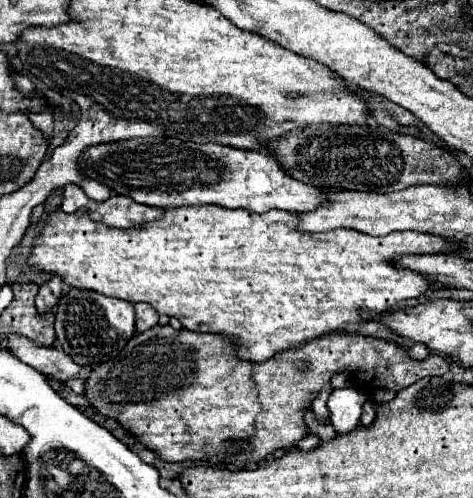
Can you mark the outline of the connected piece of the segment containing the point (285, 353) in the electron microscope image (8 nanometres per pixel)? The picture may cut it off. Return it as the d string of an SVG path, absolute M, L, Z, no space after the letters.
M154 326L154 328L150 328L142 334L134 334L130 338L130 342L126 344L126 348L123 348L113 360L106 362L106 364L100 364L98 368L92 370L90 378L86 378L84 398L100 416L116 420L142 446L150 448L158 458L162 458L166 462L204 460L204 462L210 462L214 466L218 466L218 464L222 464L222 466L244 466L244 462L266 460L268 454L274 454L276 450L284 450L288 446L294 446L298 440L304 438L304 434L308 434L308 426L304 424L304 412L310 408L310 404L316 398L316 394L320 392L320 388L330 382L334 372L354 372L356 384L360 388L368 388L368 384L370 384L370 390L372 390L372 386L376 384L376 388L400 390L400 388L406 388L410 384L414 384L416 380L420 380L424 376L432 376L432 374L438 374L438 377L444 376L448 372L448 362L438 354L428 354L424 360L412 360L412 358L406 356L406 348L400 348L394 342L368 338L368 336L360 336L360 334L344 334L344 332L324 334L318 340L314 338L314 342L306 342L306 346L298 346L298 350L282 350L282 352L274 354L274 358L270 358L268 362L246 362L246 360L238 360L234 356L234 346L226 338L220 338L218 334L198 334L198 332L188 332L188 330L178 330L176 332L172 326Z

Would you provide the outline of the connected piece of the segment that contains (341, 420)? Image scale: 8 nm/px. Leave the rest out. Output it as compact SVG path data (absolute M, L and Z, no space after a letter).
M358 386L332 390L326 406L330 410L332 426L336 428L338 434L346 434L360 424L360 414L362 414L364 402L366 402L366 396L362 394L362 390Z

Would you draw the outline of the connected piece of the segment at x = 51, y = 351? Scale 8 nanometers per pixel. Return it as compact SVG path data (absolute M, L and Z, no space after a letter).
M8 334L8 348L18 360L32 366L44 376L52 376L60 382L66 382L72 376L80 376L80 366L74 364L72 358L68 358L68 354L56 346L38 346L26 336Z

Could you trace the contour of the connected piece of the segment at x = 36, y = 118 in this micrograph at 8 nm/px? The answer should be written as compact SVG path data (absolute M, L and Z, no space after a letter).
M42 112L42 114L28 114L28 118L30 118L30 122L34 124L34 128L42 130L44 138L50 140L50 136L52 136L52 114L50 114L50 112Z

